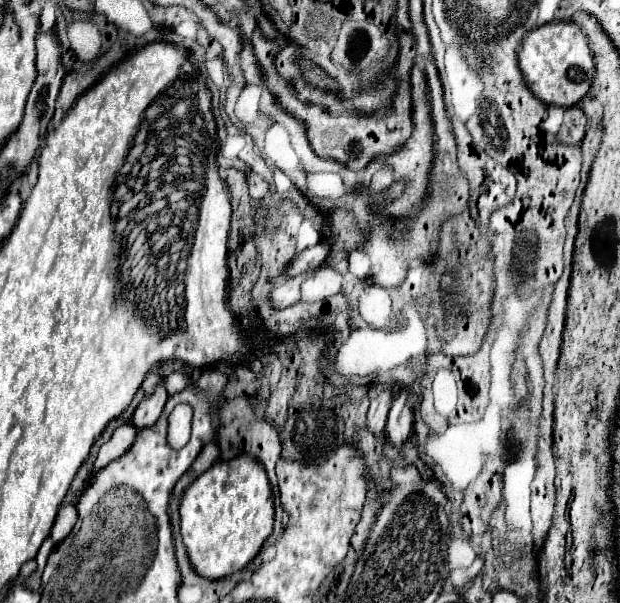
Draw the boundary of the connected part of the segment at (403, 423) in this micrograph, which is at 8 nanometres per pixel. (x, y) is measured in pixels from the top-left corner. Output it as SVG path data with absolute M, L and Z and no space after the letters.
M399 391L399 395L393 399L393 405L387 417L385 437L389 439L389 443L393 443L393 447L399 447L411 437L411 431L413 431L411 427L413 427L413 409L409 403L409 395L407 391Z

